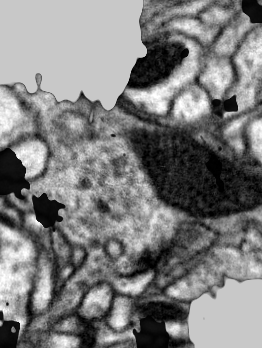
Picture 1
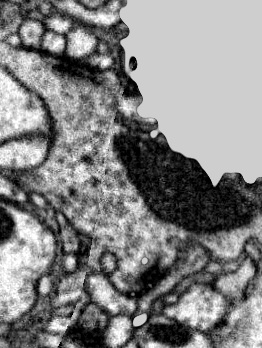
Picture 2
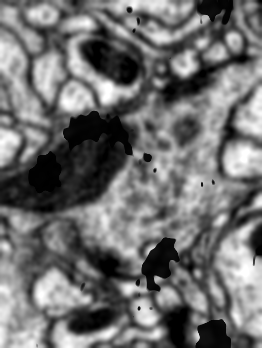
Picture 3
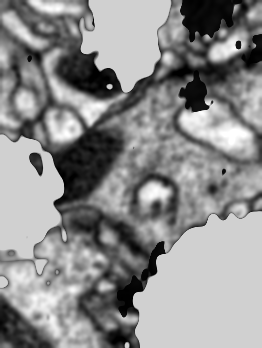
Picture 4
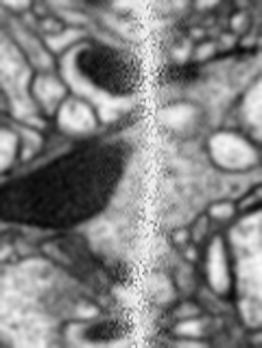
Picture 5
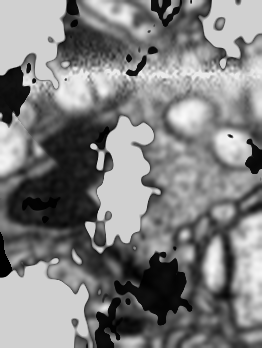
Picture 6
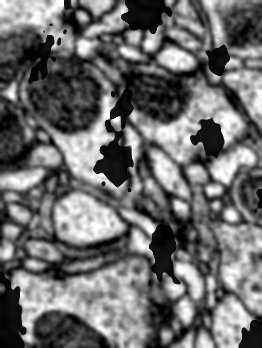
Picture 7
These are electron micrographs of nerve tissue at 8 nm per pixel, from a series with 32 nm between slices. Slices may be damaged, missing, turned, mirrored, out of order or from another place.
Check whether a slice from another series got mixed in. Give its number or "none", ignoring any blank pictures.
7

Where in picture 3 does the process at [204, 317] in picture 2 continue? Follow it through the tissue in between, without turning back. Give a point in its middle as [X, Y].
[56, 295]

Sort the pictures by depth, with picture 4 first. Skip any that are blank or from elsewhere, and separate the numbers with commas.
4, 6, 5, 1, 3, 2

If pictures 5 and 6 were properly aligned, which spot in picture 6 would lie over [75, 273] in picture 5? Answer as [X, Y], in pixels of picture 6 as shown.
[90, 269]

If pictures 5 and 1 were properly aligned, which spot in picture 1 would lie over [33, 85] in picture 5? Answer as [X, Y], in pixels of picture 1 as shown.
[234, 73]

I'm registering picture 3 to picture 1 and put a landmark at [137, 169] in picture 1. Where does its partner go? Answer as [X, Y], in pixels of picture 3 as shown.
[124, 168]

